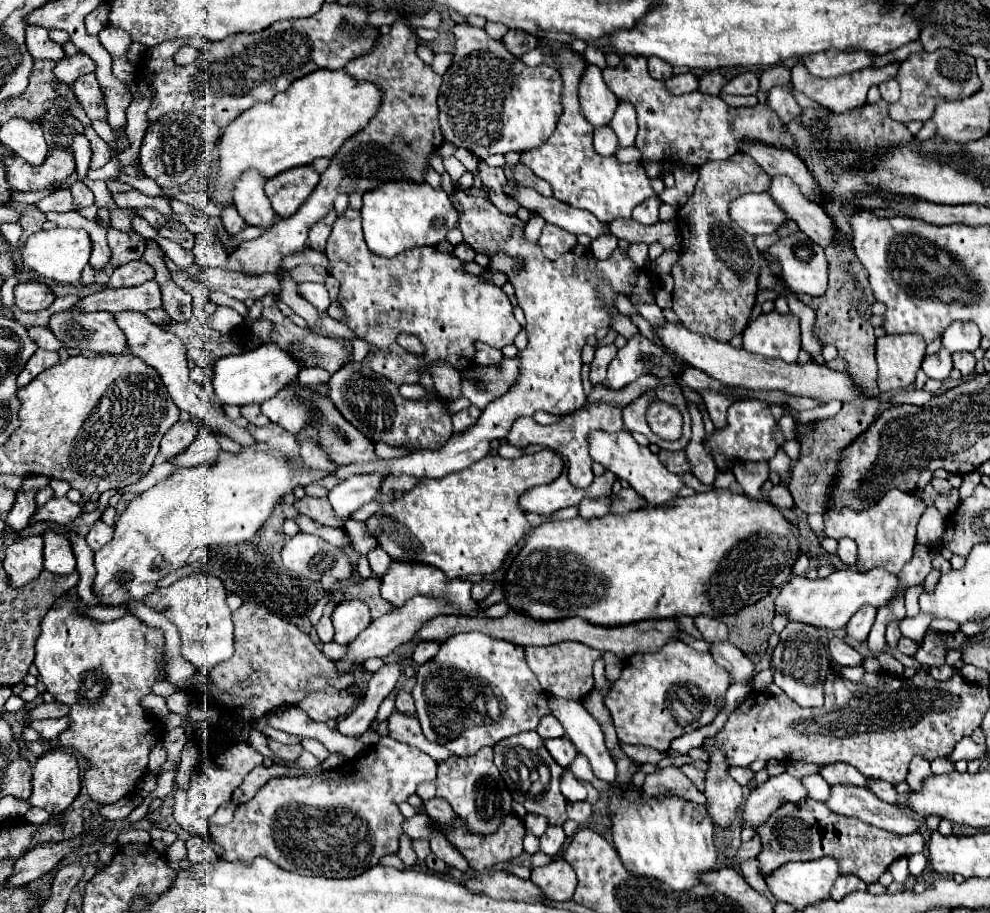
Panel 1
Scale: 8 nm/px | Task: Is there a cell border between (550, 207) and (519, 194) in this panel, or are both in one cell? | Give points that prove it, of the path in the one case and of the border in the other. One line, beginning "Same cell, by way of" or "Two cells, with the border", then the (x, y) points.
Same cell, by way of (535, 201)

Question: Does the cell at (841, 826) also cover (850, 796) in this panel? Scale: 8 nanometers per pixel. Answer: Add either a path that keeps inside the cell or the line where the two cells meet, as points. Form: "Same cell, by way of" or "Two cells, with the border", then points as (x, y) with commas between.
Two cells, with the border (825, 802), (829, 810), (834, 811), (834, 813), (861, 819), (864, 823), (868, 823), (868, 825), (879, 827), (896, 835), (904, 836), (919, 833)

